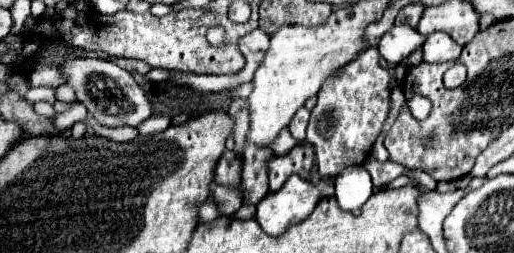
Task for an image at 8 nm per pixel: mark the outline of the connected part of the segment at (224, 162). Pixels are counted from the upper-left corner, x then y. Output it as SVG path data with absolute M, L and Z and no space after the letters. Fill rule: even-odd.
M224 151L222 157L216 163L216 171L214 171L214 181L218 185L228 185L228 187L236 187L240 183L240 173L242 173L242 165L236 159L236 155L232 151Z

